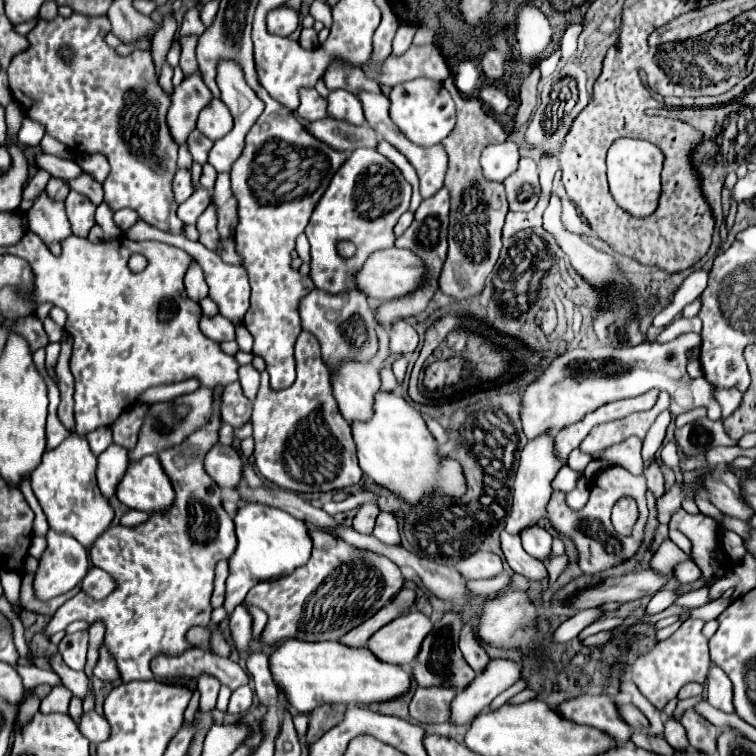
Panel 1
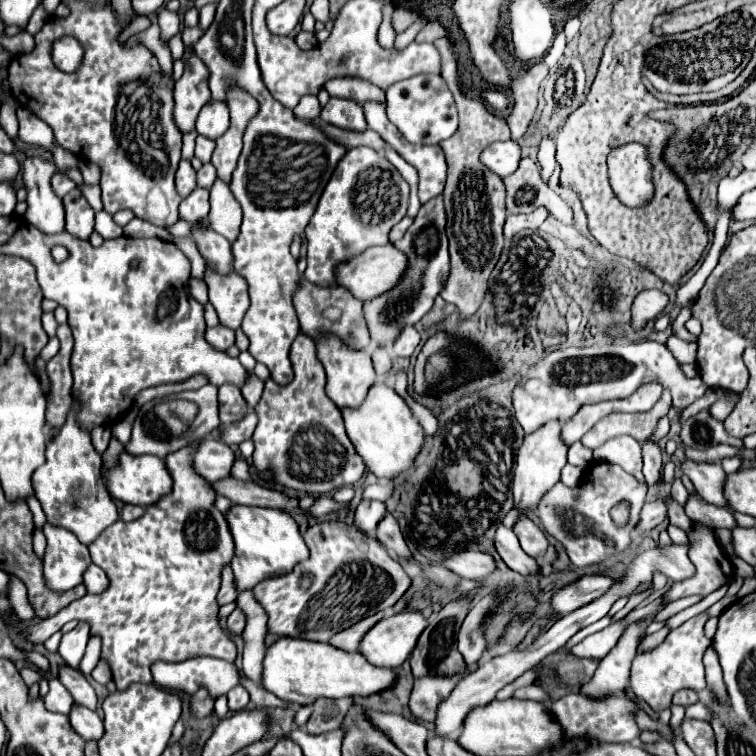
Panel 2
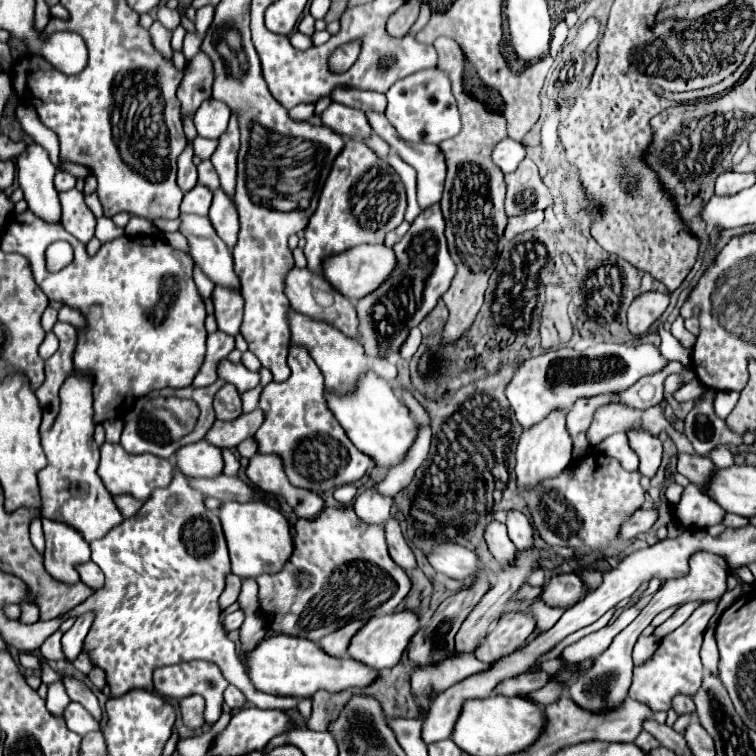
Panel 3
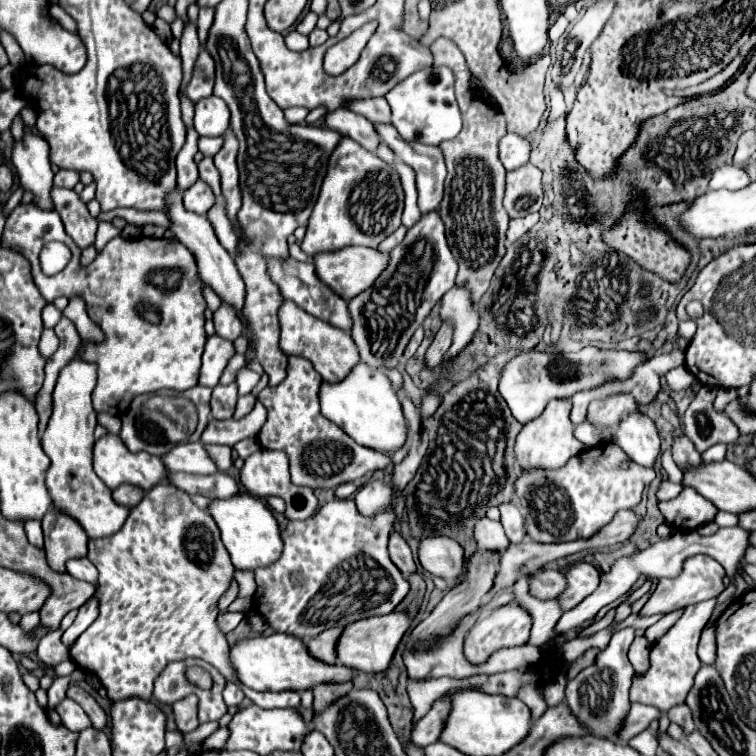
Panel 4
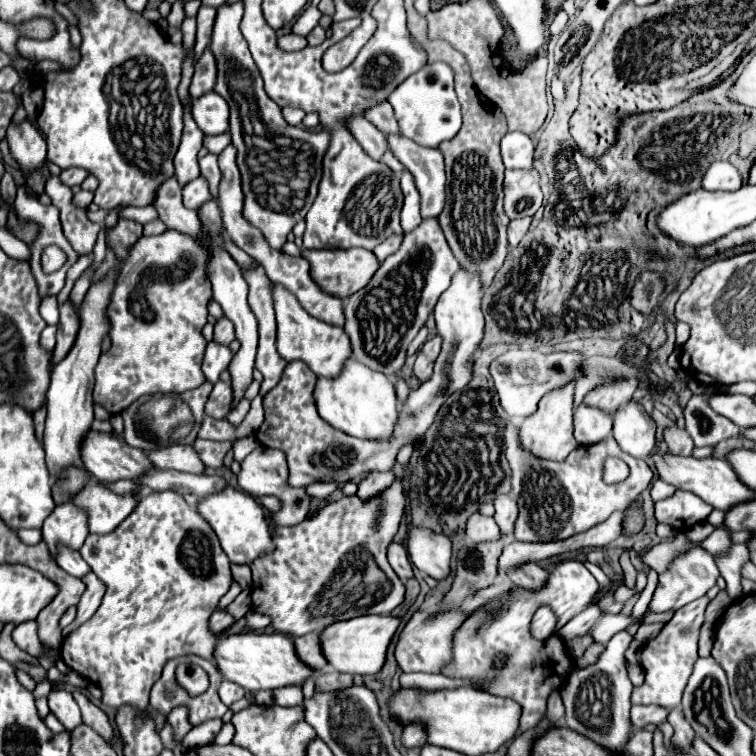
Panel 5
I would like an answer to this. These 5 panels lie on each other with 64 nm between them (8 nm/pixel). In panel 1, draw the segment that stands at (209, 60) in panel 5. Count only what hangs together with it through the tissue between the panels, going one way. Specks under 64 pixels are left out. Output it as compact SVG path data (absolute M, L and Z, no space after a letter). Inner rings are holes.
M200 70L186 76L180 86L174 86L172 106L168 110L168 126L172 128L172 138L184 144L190 132L196 128L196 118L200 110L212 100L212 92L206 88Z

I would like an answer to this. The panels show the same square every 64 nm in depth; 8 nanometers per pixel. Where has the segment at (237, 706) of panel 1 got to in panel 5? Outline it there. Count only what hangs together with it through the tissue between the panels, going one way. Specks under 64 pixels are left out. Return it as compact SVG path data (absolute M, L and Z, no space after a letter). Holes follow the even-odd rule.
M224 680L224 682L220 684L218 694L220 694L220 700L222 700L226 706L230 706L232 702L236 702L236 700L244 698L244 696L246 696L246 690L244 690L244 688L240 688L238 684L232 684L232 682Z

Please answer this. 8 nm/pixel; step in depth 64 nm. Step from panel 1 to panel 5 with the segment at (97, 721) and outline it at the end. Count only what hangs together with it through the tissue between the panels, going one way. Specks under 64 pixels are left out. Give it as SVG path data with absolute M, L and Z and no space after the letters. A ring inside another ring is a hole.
M52 688L50 694L48 694L48 706L50 706L50 712L64 724L66 730L72 730L78 724L82 724L78 704L72 698L70 690L66 690L66 688Z

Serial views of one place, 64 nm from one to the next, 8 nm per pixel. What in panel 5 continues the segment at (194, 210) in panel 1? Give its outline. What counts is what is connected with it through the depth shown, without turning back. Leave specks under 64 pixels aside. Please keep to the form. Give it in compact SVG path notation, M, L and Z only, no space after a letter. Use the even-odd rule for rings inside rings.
M198 176L192 182L188 182L182 188L182 196L184 196L184 206L190 210L196 210L200 204L204 204L204 200L210 200L210 192L204 176Z

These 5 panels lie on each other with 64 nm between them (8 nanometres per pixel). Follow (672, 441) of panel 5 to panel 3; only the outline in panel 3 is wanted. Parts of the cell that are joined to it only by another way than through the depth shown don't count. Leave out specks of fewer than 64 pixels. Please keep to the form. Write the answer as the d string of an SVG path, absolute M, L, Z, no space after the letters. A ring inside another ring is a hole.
M678 452L678 464L676 470L680 474L684 474L692 484L696 484L700 490L704 490L704 482L706 476L712 474L716 466L712 464L712 460L708 456L698 456L698 454L684 454Z

